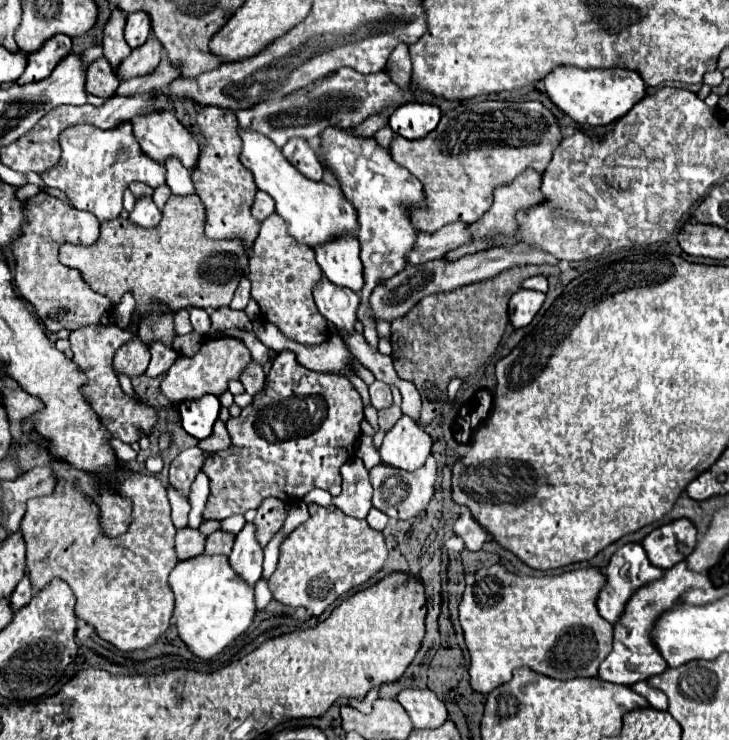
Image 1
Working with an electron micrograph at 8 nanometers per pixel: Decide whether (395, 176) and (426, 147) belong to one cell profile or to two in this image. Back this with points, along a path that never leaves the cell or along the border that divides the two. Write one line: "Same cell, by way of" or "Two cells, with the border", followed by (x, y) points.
Two cells, with the border (389, 147), (393, 160), (409, 170), (413, 176), (416, 176), (423, 183), (426, 194), (426, 209), (416, 209), (411, 216), (413, 224), (420, 231)

